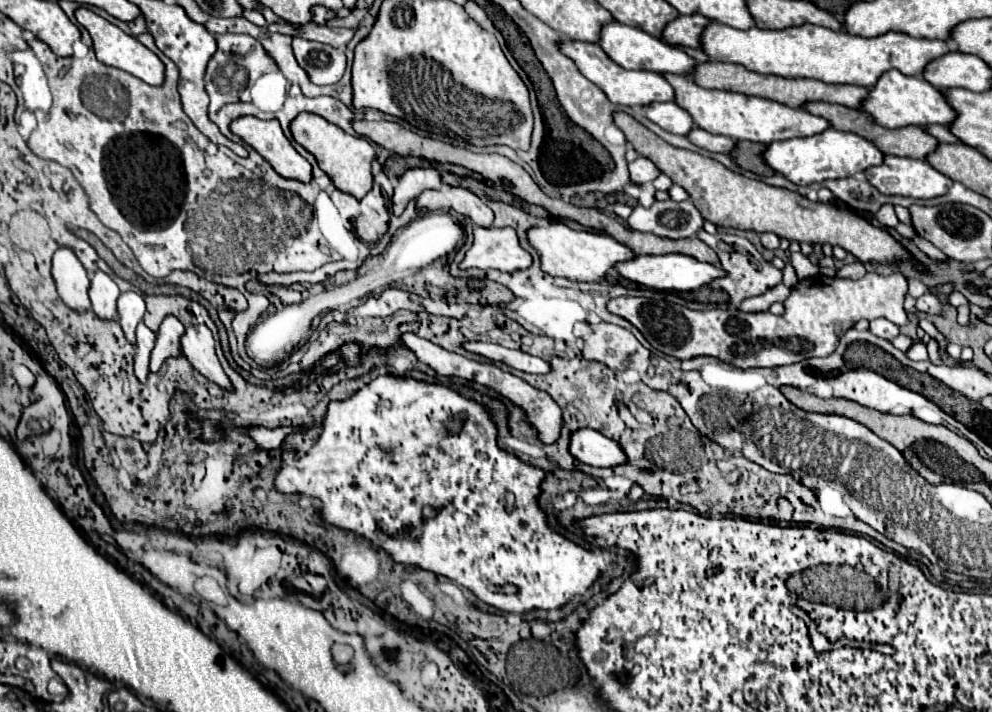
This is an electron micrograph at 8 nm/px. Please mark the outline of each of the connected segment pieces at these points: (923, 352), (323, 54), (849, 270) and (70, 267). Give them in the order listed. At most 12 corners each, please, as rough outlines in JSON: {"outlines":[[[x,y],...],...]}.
{"outlines":[[[919,339],[913,341],[906,356],[913,361],[929,358],[926,346]],[[293,38],[293,54],[315,84],[335,84],[345,54]],[[861,262],[837,268],[837,278],[859,280],[867,270]],[[69,248],[53,254],[51,274],[61,300],[91,310],[89,278]]]}

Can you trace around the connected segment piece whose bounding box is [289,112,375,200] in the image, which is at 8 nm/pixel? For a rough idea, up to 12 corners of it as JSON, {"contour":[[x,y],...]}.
{"contour":[[299,114],[293,138],[337,190],[365,198],[373,146],[317,114]]}

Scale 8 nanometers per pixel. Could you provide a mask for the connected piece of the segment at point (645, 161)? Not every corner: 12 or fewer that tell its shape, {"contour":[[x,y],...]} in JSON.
{"contour":[[639,156],[629,164],[635,184],[649,184],[659,168],[649,158]]}

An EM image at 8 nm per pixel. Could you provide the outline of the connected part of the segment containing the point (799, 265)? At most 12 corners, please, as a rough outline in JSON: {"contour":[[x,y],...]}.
{"contour":[[791,254],[791,264],[799,280],[819,274],[803,254]]}

